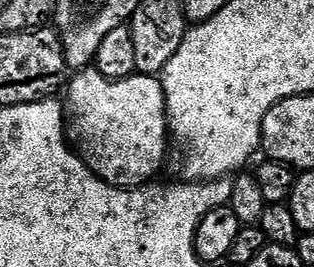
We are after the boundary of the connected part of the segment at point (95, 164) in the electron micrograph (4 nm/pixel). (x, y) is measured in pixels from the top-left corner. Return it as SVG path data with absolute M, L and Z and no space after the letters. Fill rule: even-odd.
M91 66L75 71L65 85L65 92L66 138L79 158L113 188L149 185L166 160L168 121L161 79L135 74L109 80Z

